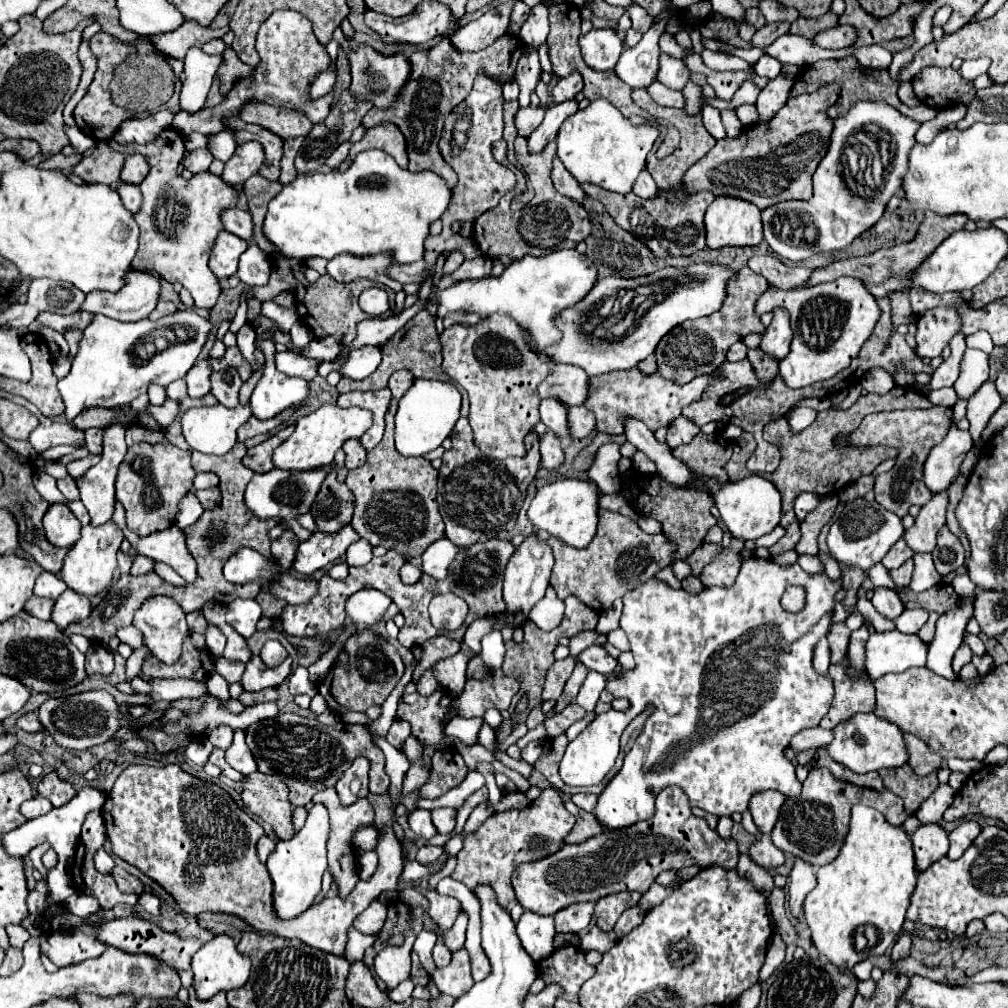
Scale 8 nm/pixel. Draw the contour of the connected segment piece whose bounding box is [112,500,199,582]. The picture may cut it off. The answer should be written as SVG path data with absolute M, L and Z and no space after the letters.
M117 500L115 501L115 512L112 520L123 530L125 538L129 540L131 546L135 550L139 550L139 554L169 564L187 582L197 580L197 576L199 576L197 574L197 562L187 548L185 534L177 526L171 526L167 532L157 532L157 534L151 534L147 538L139 538L135 533L128 530L125 510Z

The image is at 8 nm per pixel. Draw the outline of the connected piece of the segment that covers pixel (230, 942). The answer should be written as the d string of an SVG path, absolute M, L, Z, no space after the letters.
M215 934L205 946L199 948L199 952L193 956L193 988L197 990L199 1000L209 1000L219 990L231 990L241 988L249 980L251 972L251 958L241 954L237 950L237 942L227 934Z

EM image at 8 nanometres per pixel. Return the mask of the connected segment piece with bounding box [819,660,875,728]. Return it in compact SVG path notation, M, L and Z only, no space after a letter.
M847 660L843 662L843 664L831 664L829 666L829 676L833 678L833 686L835 686L835 698L833 698L833 704L831 704L831 710L827 712L827 716L821 720L821 728L833 728L835 724L839 724L841 720L847 720L847 718L851 718L853 714L857 714L857 712L873 712L875 710L875 688L873 688L873 682L871 680L867 680L867 678L861 678L861 680L849 680L847 676L845 676L845 664L847 664Z

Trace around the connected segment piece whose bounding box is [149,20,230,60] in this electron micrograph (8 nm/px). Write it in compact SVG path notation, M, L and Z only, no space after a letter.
M187 20L183 26L179 26L173 32L151 36L149 42L159 52L163 52L167 56L173 56L177 60L183 60L189 48L201 48L205 42L209 42L213 38L221 38L223 34L229 31L229 26L225 26L221 30L211 30L211 28L203 28L203 26L195 24L193 20Z

